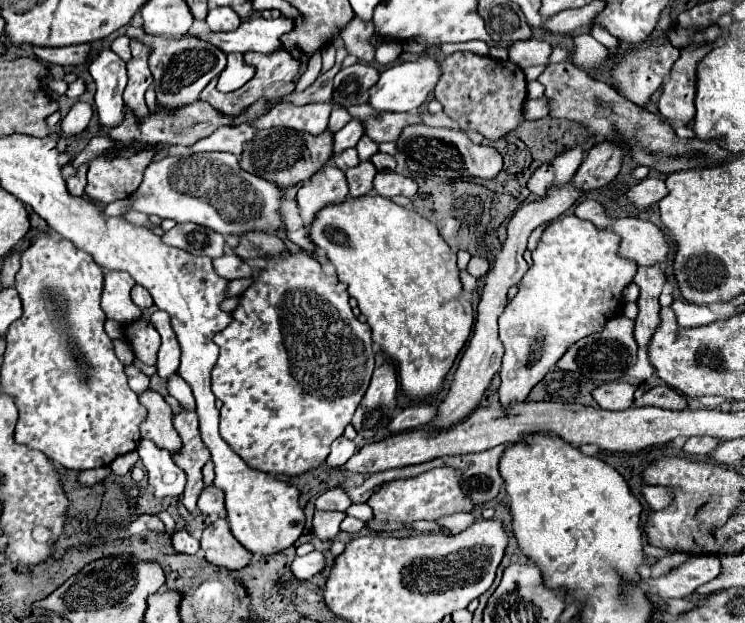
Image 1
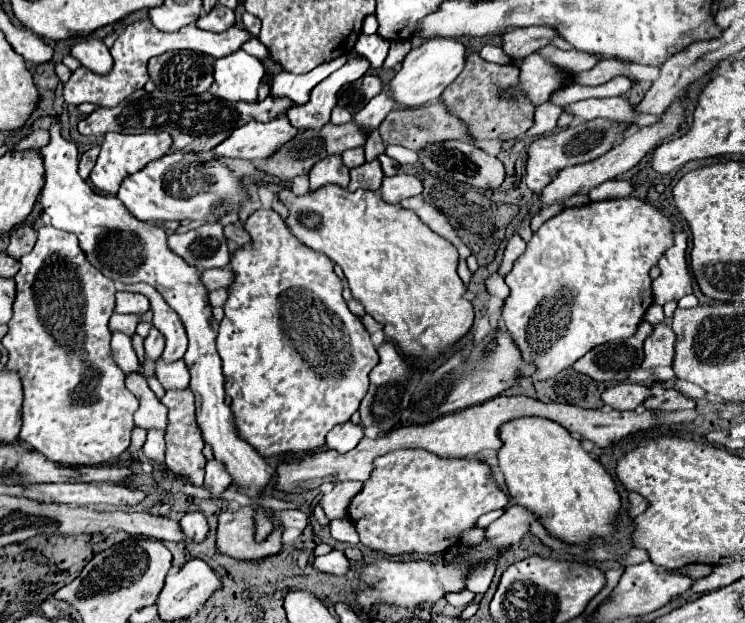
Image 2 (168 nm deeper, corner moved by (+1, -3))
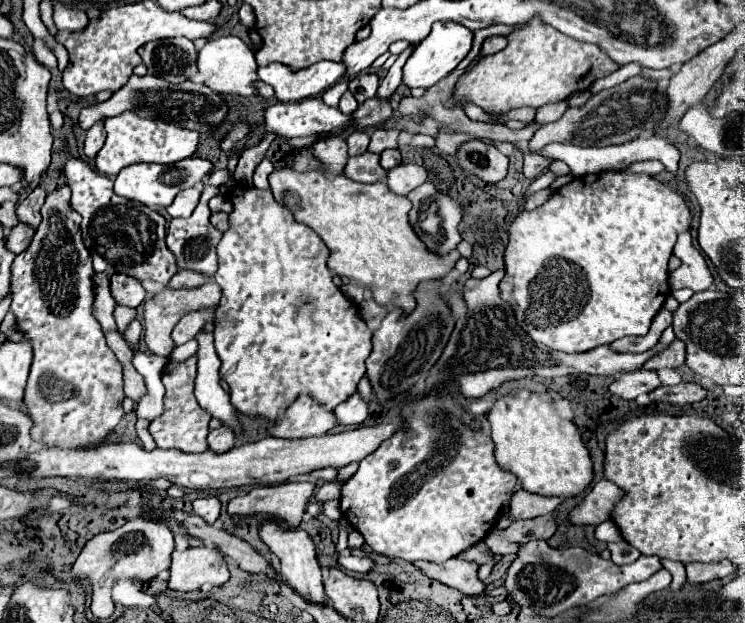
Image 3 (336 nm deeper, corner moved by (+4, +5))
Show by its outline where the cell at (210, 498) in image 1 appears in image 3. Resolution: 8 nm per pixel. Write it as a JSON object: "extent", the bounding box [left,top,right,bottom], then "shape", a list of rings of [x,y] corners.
{"extent":[207,428,235,454],"shape":[[[217,428],[209,432],[207,440],[209,440],[209,450],[213,450],[215,454],[229,452],[235,446],[235,434],[229,428]]]}

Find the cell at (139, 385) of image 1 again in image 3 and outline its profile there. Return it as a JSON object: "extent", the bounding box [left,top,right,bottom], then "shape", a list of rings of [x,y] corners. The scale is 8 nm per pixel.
{"extent":[95,274,117,332],"shape":[[[97,274],[97,292],[95,292],[95,318],[99,320],[103,332],[111,332],[111,330],[117,330],[117,324],[115,324],[115,318],[113,318],[113,310],[115,310],[115,300],[111,296],[111,290],[109,290],[109,278],[107,274]]]}

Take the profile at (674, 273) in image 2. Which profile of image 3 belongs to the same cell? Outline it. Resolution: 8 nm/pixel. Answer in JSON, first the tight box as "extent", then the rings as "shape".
{"extent":[669,232,713,292],"shape":[[[681,232],[675,244],[673,254],[681,260],[681,266],[673,272],[669,272],[669,288],[671,292],[679,288],[691,288],[693,292],[697,290],[707,290],[713,284],[713,276],[707,268],[705,258],[697,248],[691,244],[691,234]]]}

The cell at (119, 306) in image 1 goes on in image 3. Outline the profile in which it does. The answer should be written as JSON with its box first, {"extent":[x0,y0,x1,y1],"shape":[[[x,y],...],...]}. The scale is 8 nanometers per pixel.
{"extent":[173,306,217,344],"shape":[[[211,306],[211,308],[205,308],[205,310],[193,310],[193,312],[183,314],[183,318],[173,328],[173,342],[175,344],[185,344],[191,338],[195,338],[195,334],[201,332],[205,328],[205,324],[215,320],[215,310],[217,310],[217,306]]]}

